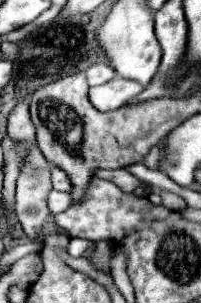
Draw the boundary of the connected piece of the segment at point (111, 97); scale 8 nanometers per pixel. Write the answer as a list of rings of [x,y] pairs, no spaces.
[[[116,77],[104,85],[90,87],[90,103],[98,111],[114,111],[118,107],[124,107],[128,101],[132,101],[142,91],[144,87],[140,83]]]

